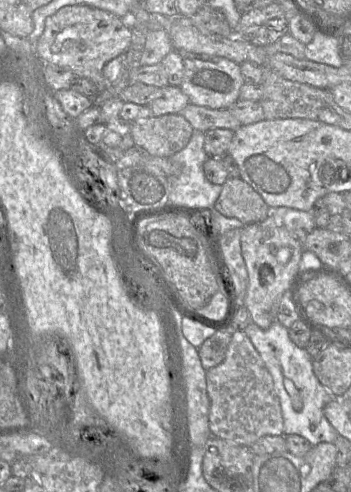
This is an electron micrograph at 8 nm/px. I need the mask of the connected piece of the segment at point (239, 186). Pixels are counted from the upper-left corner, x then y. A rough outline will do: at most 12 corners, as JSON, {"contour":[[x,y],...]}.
{"contour":[[241,178],[228,179],[216,210],[244,225],[264,221],[270,208]]}

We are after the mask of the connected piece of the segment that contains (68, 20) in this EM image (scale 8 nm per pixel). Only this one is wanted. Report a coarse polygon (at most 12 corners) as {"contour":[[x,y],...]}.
{"contour":[[85,4],[46,18],[41,63],[106,85],[132,42],[122,18]]}

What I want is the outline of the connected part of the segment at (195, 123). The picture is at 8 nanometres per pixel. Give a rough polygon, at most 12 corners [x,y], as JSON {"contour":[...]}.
{"contour":[[189,103],[181,114],[201,132],[237,130],[241,125],[228,109]]}

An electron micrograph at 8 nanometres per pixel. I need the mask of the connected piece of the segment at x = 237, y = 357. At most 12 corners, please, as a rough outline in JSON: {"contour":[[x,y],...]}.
{"contour":[[244,331],[206,370],[213,436],[283,435],[272,376]]}

